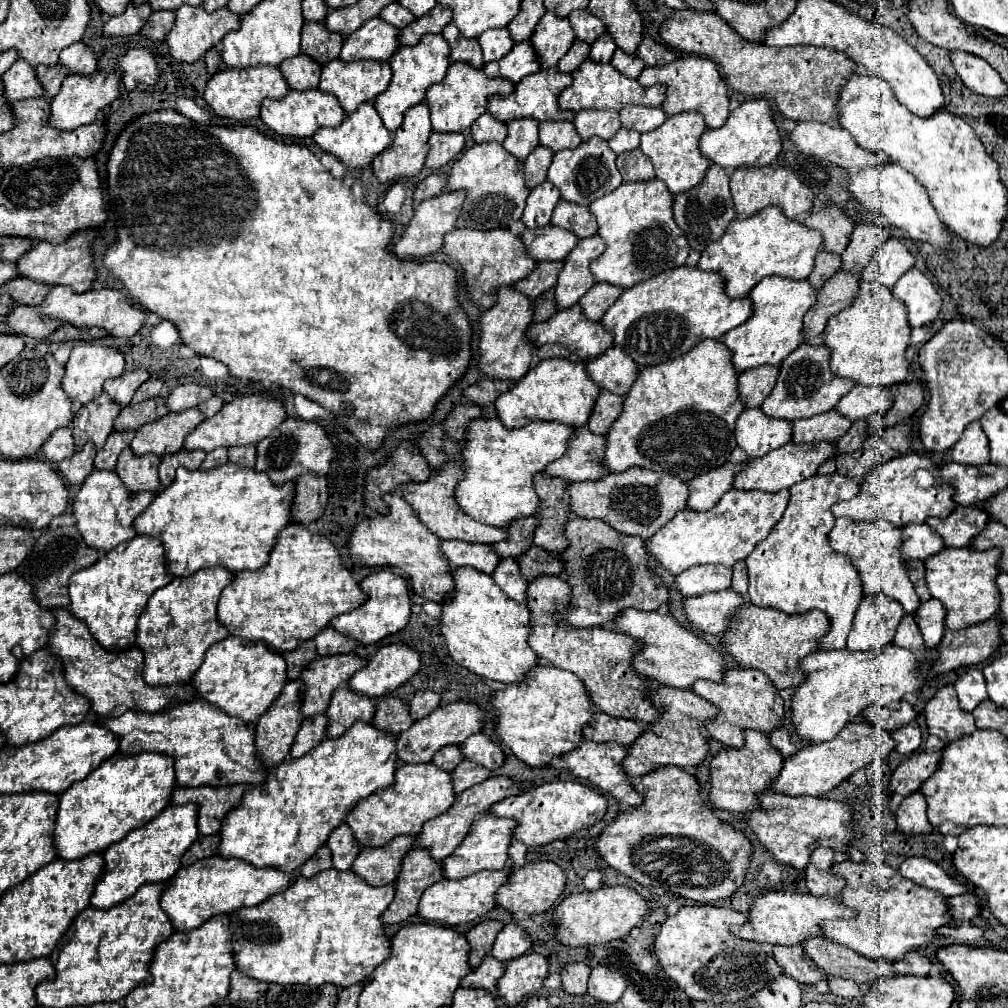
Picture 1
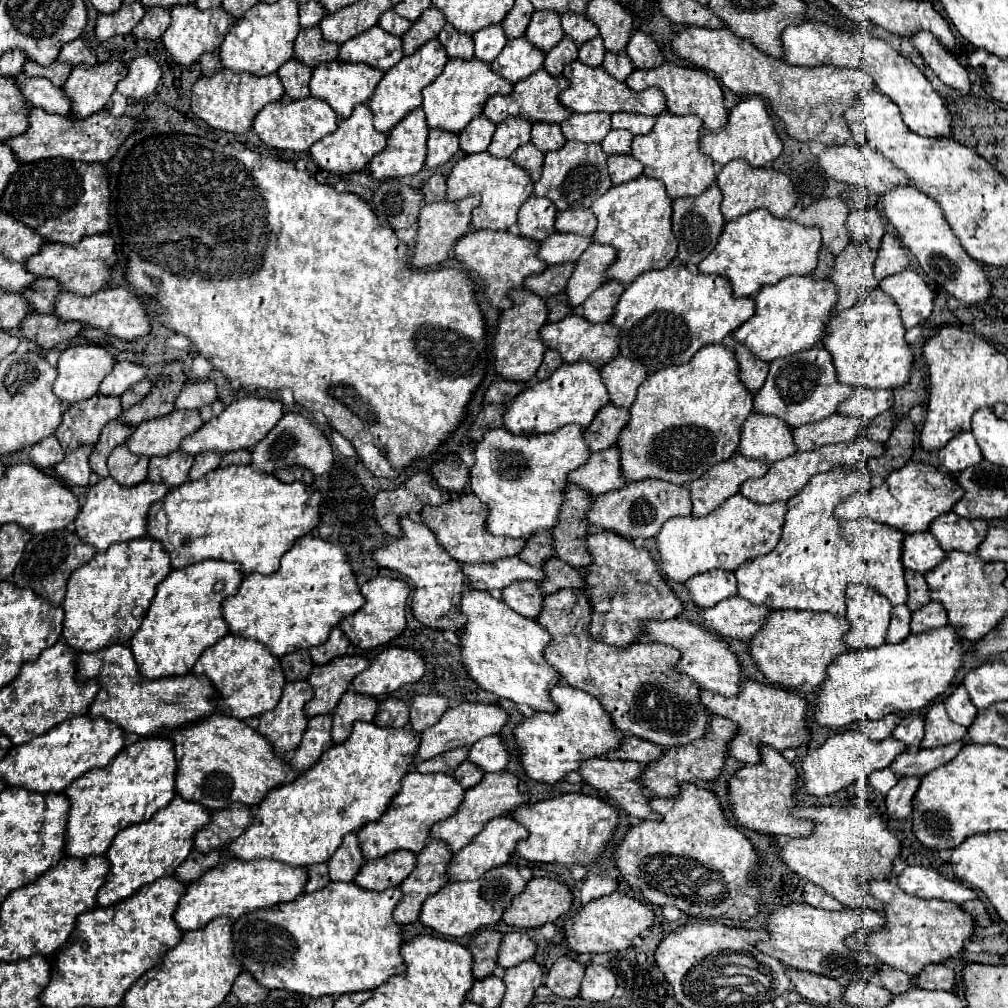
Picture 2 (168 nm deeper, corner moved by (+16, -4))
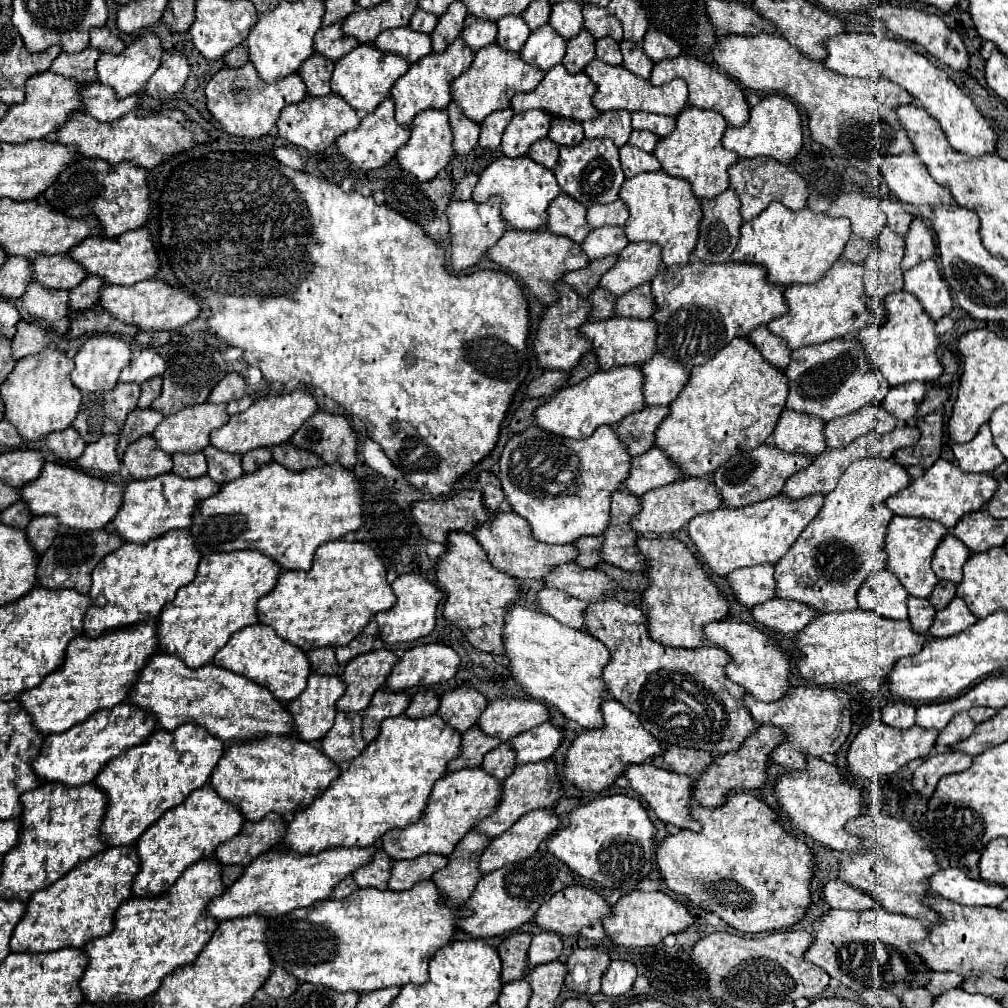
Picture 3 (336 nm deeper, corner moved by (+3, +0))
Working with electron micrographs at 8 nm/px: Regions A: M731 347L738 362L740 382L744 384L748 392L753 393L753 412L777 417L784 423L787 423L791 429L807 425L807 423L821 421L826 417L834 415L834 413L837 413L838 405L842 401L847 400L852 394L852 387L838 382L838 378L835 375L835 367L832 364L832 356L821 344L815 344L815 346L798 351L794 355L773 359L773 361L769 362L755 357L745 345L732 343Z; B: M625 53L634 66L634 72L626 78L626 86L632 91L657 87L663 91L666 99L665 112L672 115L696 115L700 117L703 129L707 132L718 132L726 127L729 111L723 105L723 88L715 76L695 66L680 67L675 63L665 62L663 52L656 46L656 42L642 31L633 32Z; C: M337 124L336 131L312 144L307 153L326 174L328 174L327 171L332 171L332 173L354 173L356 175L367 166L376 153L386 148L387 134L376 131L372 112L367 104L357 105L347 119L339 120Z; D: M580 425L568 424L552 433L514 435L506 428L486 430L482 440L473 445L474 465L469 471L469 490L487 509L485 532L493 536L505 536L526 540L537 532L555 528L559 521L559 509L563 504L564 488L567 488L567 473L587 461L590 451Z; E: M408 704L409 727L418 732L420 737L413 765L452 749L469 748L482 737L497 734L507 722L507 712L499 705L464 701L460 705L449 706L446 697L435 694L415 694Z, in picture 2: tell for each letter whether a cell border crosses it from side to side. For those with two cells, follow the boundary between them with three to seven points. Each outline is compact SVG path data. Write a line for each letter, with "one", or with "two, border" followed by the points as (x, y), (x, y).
A: two, border (769, 362), (763, 385), (753, 394)
B: two, border (664, 62), (654, 68), (634, 69)
C: one
D: one
E: two, border (449, 706), (436, 722), (418, 733)

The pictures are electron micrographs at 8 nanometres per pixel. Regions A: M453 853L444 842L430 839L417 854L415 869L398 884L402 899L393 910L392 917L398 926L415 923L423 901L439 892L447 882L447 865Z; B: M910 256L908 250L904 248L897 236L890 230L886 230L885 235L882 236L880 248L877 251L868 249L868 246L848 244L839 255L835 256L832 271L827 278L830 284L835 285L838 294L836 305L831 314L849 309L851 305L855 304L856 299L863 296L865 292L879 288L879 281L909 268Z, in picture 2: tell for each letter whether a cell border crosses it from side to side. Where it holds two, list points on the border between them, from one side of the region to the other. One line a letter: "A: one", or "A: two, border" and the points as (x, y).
A: one
B: two, border (876, 251), (872, 273), (878, 281)

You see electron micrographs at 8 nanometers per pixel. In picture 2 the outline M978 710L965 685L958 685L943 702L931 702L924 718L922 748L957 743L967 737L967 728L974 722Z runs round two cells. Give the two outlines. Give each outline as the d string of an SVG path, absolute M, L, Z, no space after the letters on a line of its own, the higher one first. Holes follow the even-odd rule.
M958 685L943 701L946 714L951 721L968 728L975 720L978 710L970 699L965 685Z
M931 702L924 718L922 748L933 748L957 743L967 737L967 728L957 725L946 714L943 702Z

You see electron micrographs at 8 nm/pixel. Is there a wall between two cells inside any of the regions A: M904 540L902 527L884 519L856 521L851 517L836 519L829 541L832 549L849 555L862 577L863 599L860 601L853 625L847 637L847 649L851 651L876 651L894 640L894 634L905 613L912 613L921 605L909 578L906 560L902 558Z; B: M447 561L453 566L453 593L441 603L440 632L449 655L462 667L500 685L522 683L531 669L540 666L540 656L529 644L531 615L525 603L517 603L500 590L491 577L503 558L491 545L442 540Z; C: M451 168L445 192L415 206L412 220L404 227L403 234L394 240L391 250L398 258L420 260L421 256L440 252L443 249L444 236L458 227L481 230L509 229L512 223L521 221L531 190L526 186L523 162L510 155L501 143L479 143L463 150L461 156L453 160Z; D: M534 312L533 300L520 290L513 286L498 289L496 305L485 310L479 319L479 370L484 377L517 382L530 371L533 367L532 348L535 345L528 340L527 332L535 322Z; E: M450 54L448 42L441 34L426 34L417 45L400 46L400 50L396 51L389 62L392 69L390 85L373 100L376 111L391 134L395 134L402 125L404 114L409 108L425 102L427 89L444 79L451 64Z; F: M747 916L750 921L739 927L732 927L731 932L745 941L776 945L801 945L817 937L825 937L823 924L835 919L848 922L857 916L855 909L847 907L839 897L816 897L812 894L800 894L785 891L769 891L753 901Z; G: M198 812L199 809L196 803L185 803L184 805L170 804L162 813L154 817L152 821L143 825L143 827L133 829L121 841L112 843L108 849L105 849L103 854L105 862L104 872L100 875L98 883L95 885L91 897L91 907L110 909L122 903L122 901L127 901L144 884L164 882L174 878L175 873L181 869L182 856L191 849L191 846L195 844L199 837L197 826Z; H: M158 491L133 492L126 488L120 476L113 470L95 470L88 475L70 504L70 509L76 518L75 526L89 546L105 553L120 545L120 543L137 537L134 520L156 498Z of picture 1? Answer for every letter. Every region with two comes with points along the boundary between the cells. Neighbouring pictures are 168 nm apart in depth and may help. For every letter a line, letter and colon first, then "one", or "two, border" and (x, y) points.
A: two, border (864, 595), (882, 592), (892, 596), (905, 612)
B: two, border (453, 568), (465, 565), (473, 567), (477, 571), (485, 572), (490, 576)
C: two, border (445, 192), (457, 189), (463, 189), (466, 192), (457, 222), (458, 226)
D: one
E: one
F: one
G: one
H: one

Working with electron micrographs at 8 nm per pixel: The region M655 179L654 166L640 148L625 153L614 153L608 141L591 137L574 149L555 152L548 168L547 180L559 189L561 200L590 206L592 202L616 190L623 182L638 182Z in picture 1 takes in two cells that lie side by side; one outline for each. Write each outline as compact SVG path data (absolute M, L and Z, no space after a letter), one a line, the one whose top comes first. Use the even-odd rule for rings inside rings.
M597 136L583 141L574 149L555 152L548 168L547 180L559 189L561 200L580 206L590 206L623 183L622 175L617 169L617 153L610 149L608 141Z
M640 148L617 154L617 169L623 182L655 179L654 166Z

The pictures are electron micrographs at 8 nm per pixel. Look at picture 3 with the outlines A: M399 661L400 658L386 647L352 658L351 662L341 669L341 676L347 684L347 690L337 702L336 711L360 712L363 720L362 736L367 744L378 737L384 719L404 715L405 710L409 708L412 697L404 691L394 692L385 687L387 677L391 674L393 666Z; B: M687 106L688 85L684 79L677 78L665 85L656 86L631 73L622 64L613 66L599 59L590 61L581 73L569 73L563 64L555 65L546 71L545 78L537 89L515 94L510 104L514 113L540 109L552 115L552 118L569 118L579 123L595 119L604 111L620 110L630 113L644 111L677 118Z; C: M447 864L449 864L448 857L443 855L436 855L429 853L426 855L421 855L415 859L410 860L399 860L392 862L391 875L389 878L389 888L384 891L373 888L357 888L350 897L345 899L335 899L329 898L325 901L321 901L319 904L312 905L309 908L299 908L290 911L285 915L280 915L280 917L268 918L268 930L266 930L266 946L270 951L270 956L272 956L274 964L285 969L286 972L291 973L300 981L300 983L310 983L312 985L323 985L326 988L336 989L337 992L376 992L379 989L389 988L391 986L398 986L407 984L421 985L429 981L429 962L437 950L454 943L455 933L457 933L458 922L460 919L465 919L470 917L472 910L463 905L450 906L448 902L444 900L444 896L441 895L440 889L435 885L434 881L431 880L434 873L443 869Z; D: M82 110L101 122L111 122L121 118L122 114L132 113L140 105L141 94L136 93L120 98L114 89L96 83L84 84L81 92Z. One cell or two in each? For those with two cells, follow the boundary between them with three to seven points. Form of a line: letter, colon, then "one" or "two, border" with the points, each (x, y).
A: two, border (384, 687), (380, 688), (370, 698), (369, 704), (360, 712)
B: two, border (584, 72), (593, 83), (595, 90), (591, 101), (602, 111)
C: two, border (430, 880), (421, 880), (407, 890), (388, 889)
D: one

